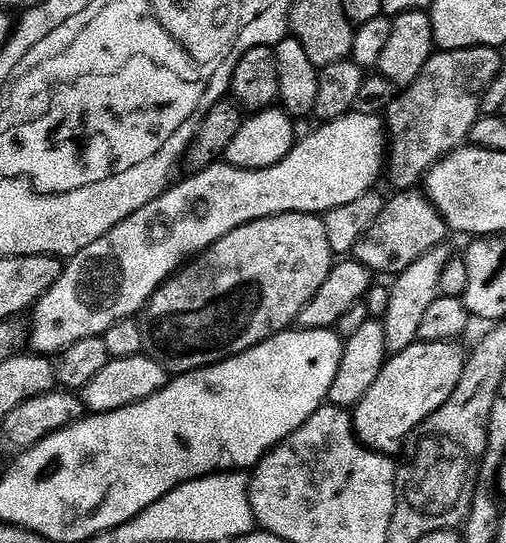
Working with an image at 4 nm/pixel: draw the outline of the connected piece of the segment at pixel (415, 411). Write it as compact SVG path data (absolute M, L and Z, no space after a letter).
M418 341L410 348L391 355L384 363L382 372L378 372L378 380L374 380L370 392L366 392L366 396L362 396L362 400L354 408L356 434L360 438L360 443L376 450L379 454L399 455L409 439L419 430L420 425L434 412L438 412L438 408L442 408L442 404L450 400L454 388L458 388L458 380L462 380L462 372L468 363L466 350L460 345L459 341Z

